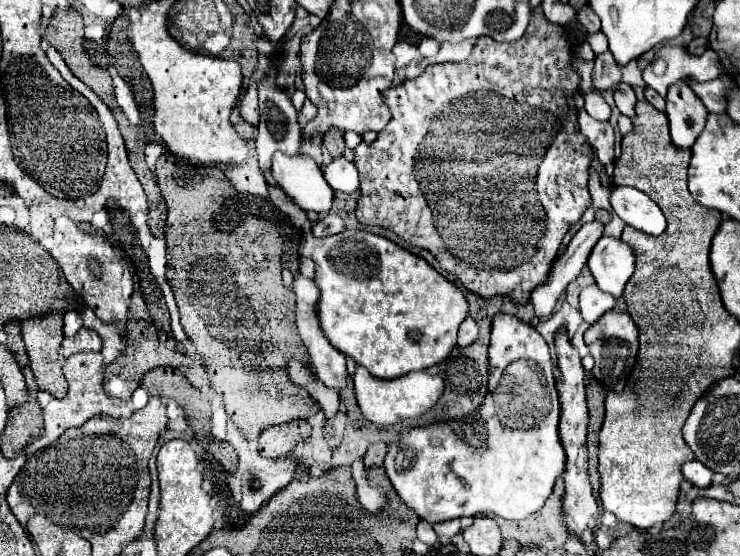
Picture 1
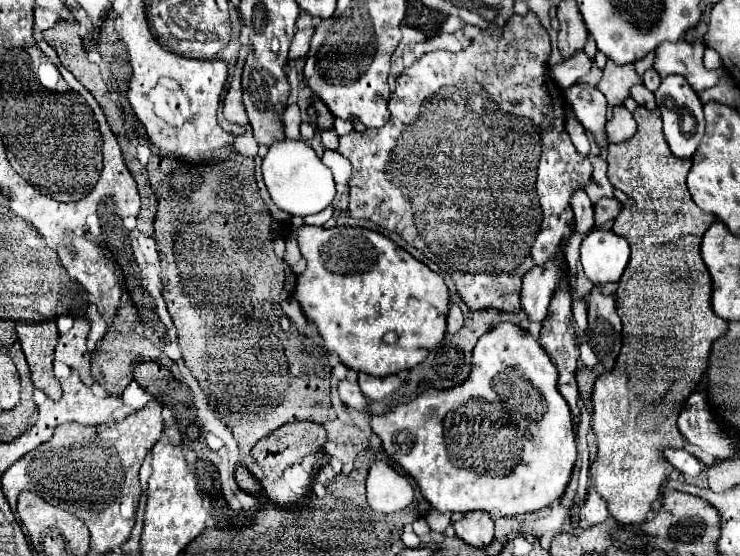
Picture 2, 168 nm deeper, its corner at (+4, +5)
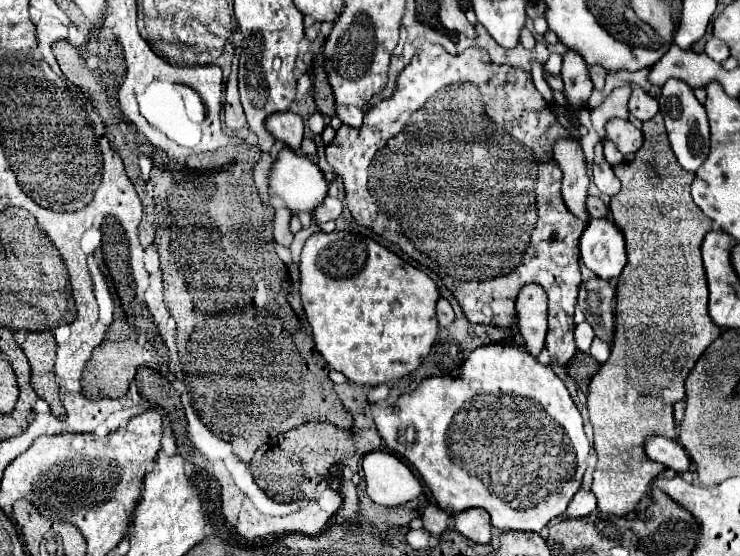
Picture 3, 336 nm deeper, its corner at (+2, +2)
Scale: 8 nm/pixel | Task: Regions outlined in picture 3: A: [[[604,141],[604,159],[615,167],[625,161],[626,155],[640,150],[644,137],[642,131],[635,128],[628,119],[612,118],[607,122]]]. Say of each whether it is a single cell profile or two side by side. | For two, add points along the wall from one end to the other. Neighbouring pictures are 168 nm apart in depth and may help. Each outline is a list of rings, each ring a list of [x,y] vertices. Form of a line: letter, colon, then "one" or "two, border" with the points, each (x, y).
A: two, border (605, 138), (609, 139), (624, 156)

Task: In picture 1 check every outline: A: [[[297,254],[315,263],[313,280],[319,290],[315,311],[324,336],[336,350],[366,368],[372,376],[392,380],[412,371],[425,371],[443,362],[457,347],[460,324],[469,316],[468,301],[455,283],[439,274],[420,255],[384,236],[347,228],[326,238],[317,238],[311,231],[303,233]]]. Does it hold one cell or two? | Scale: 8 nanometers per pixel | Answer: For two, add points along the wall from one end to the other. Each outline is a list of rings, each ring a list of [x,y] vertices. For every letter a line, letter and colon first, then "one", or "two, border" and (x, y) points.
A: one

